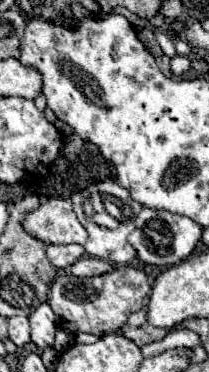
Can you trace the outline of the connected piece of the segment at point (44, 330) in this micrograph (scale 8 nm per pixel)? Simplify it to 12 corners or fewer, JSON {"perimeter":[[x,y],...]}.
{"perimeter":[[49,304],[29,316],[31,340],[39,348],[53,346],[57,324]]}

